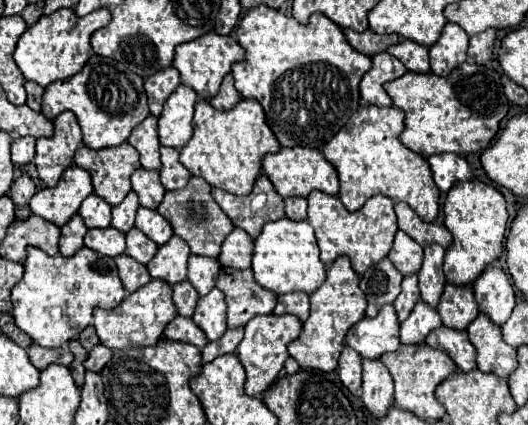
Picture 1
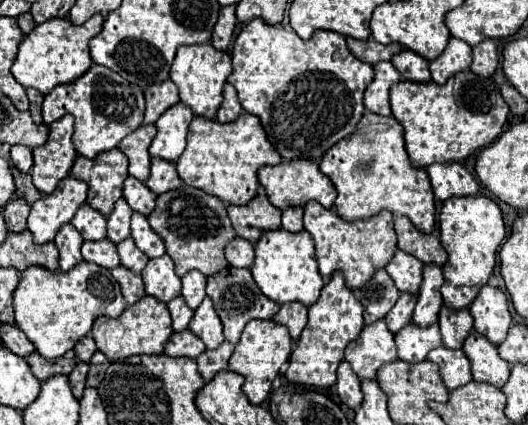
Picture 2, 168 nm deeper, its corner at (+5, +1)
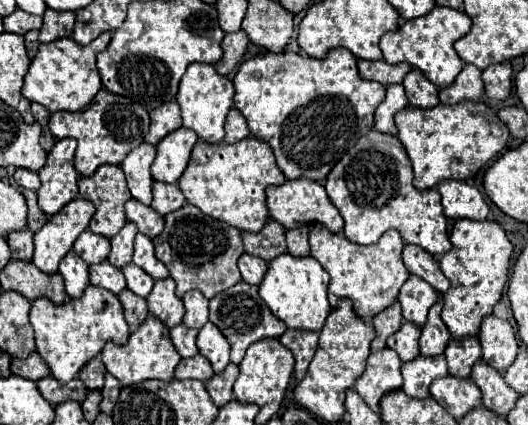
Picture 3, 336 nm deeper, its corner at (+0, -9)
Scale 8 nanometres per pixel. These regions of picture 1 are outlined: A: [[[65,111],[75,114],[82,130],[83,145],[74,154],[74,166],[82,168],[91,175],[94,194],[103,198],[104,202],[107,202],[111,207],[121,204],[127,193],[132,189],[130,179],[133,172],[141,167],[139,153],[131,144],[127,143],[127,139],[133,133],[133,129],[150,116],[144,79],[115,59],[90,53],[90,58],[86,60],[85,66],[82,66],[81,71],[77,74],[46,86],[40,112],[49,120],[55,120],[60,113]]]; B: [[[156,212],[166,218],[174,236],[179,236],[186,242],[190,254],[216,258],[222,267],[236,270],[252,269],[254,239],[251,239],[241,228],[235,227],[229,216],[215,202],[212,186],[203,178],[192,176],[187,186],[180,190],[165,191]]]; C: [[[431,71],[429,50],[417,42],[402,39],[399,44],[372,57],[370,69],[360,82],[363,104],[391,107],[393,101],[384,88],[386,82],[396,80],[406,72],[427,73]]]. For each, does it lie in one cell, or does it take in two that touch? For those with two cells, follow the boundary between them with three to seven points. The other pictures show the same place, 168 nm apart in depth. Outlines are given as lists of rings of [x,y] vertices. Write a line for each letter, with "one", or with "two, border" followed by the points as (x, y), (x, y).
A: two, border (126, 142), (97, 150), (83, 145)
B: two, border (235, 228), (222, 241), (218, 258)
C: two, border (385, 51), (396, 57), (408, 71)

